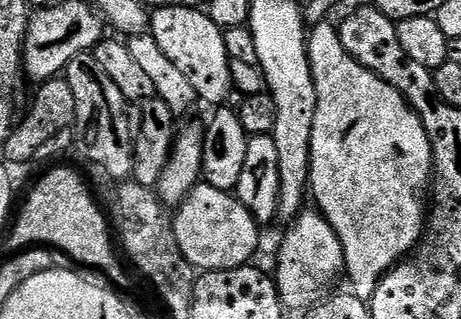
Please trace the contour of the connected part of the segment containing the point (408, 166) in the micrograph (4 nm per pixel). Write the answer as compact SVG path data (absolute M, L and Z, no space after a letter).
M325 22L313 27L308 32L308 61L312 67L312 76L316 80L316 93L318 94L318 110L314 110L314 130L310 138L310 185L311 199L316 199L315 207L324 216L326 222L333 227L334 234L341 240L342 250L345 254L344 272L346 280L352 283L351 295L365 302L371 301L378 282L391 268L395 268L401 260L405 259L420 243L426 227L426 193L433 179L432 171L432 147L428 141L426 130L418 118L418 114L404 101L402 95L394 86L387 84L382 78L378 78L366 66L362 66L349 54L346 46L342 46L339 31L331 28L331 23Z

